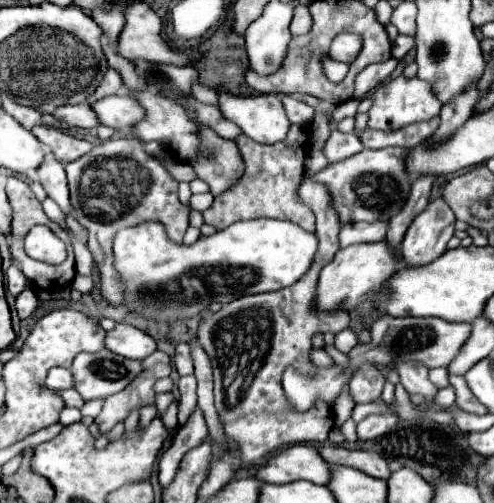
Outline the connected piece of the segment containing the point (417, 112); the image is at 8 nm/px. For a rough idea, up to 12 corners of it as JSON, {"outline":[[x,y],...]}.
{"outline":[[398,75],[372,93],[368,127],[400,129],[440,113],[418,77]]}

